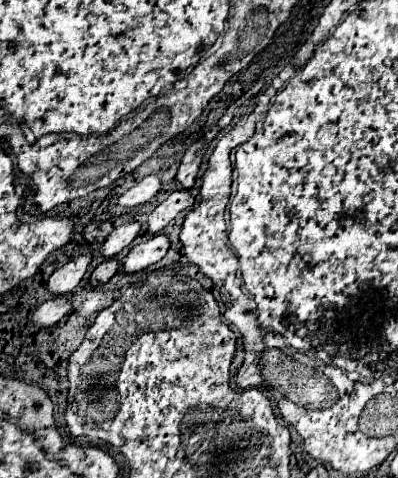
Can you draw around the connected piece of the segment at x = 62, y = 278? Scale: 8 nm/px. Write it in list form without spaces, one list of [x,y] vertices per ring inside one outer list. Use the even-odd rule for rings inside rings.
[[[86,253],[86,255],[76,257],[74,261],[66,263],[64,267],[56,269],[52,273],[52,277],[48,279],[48,291],[54,293],[54,295],[70,293],[82,281],[82,277],[84,277],[90,261],[92,261],[92,253]]]

